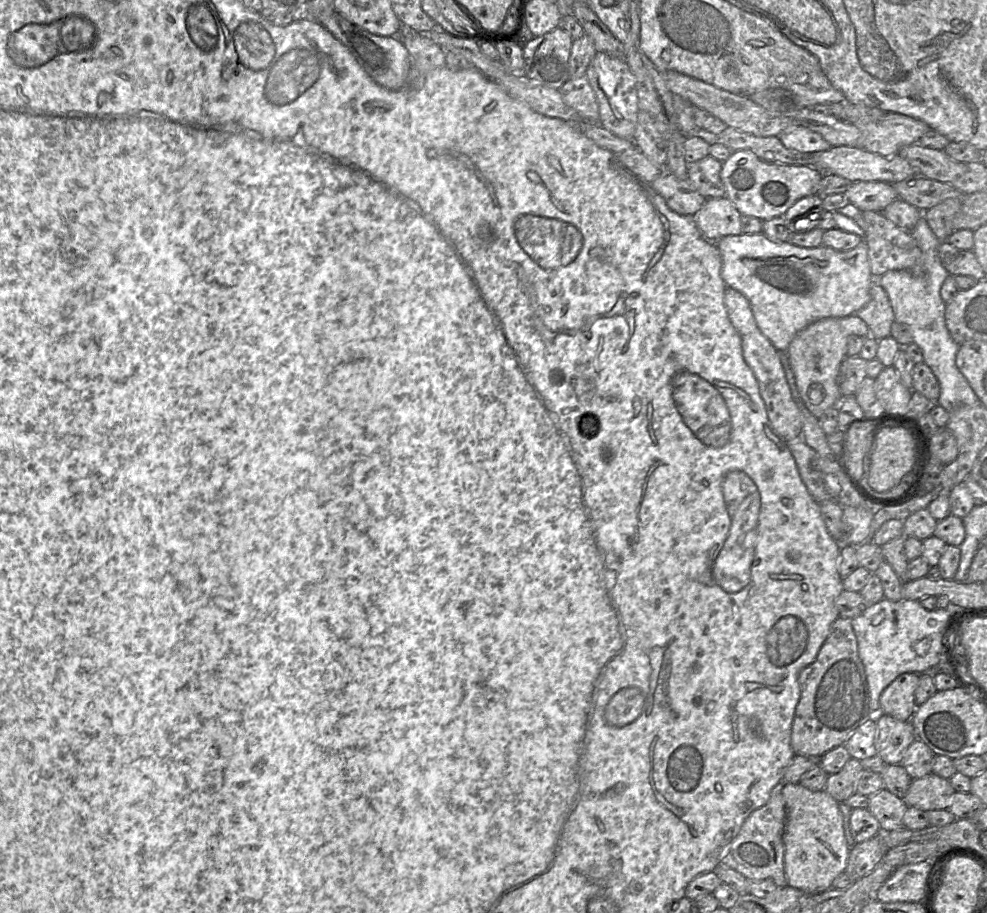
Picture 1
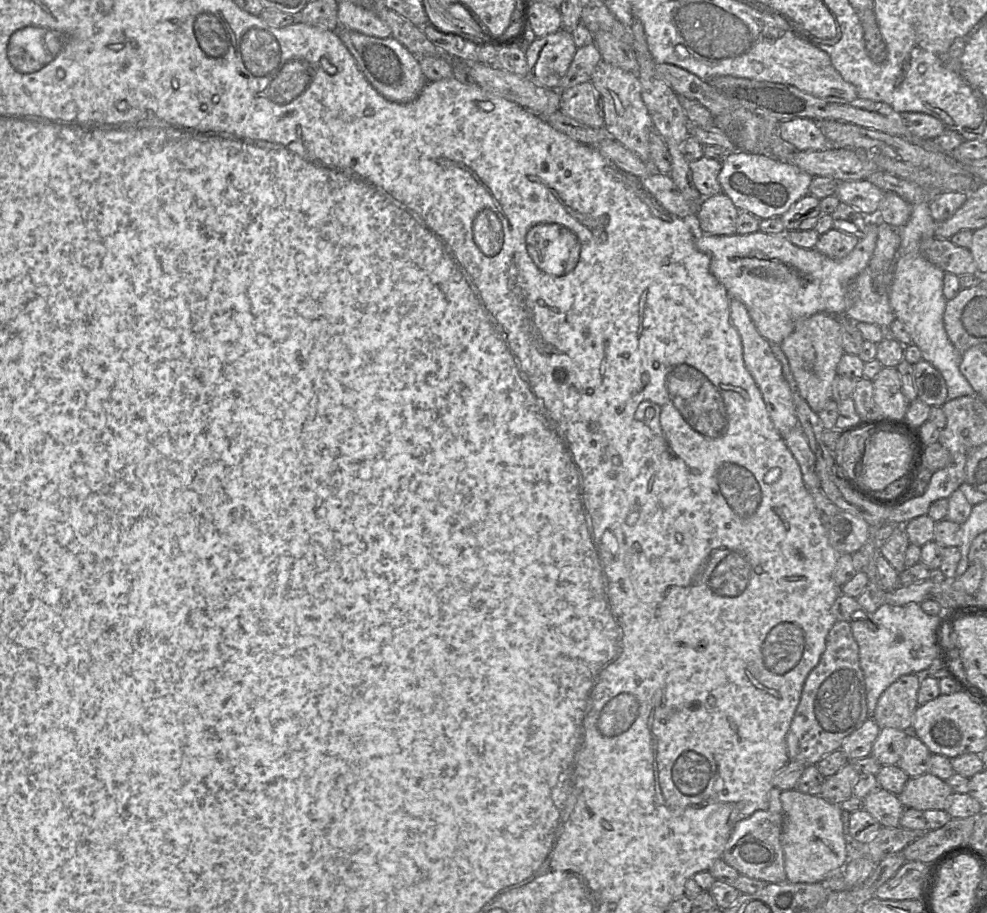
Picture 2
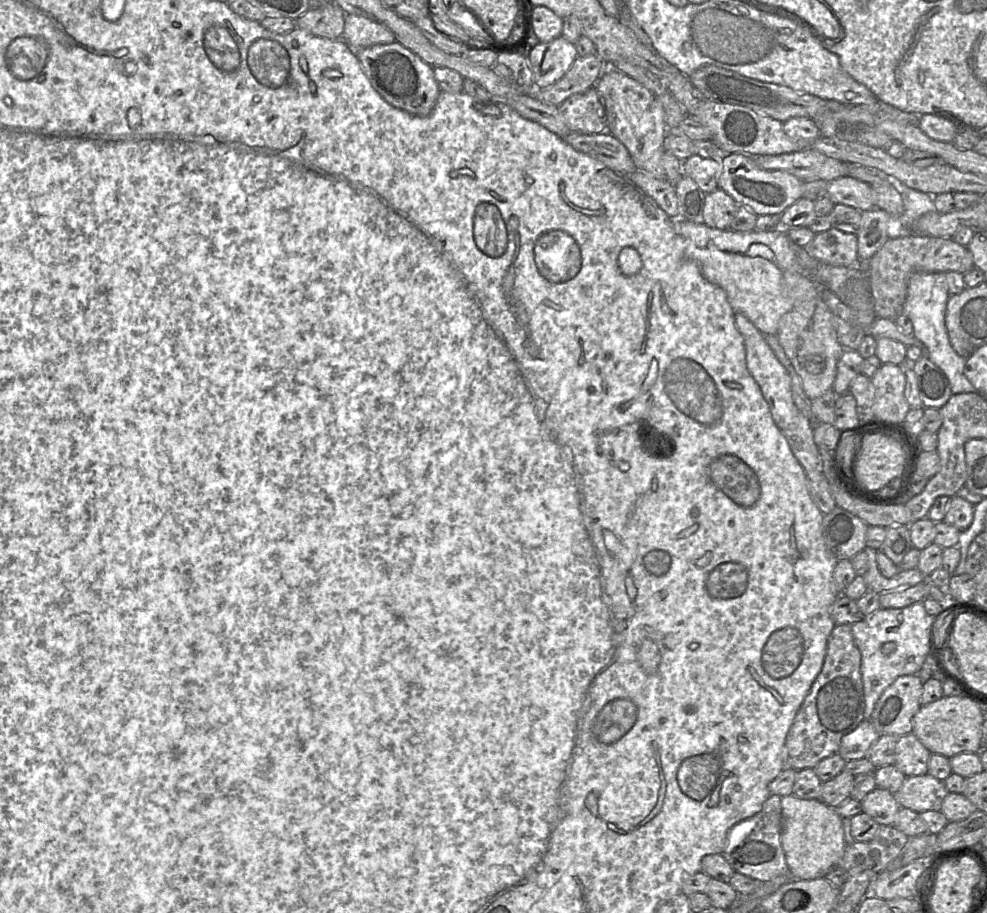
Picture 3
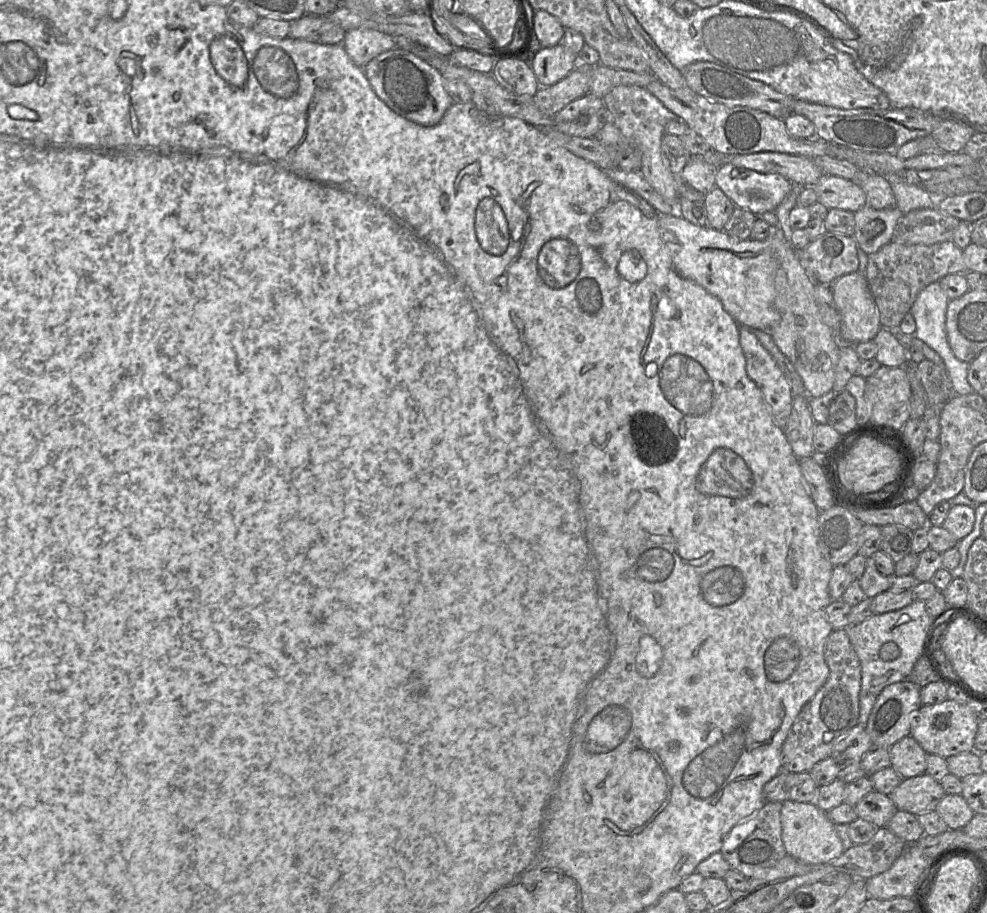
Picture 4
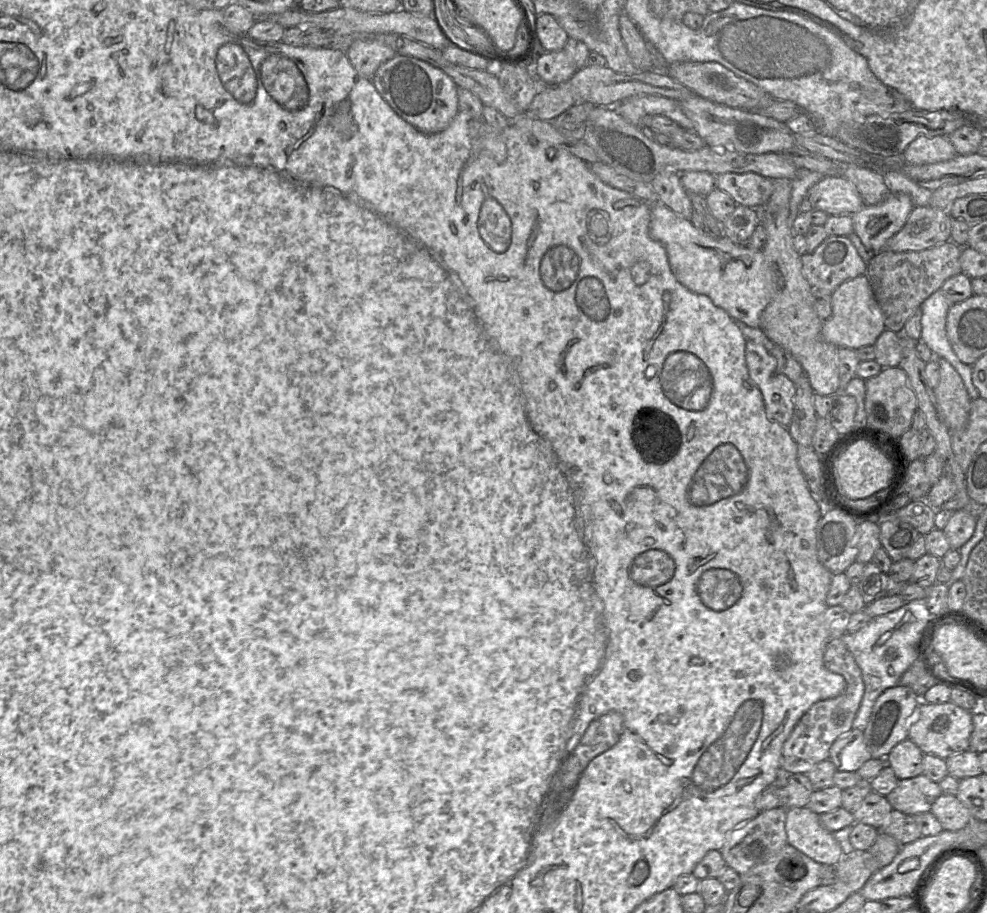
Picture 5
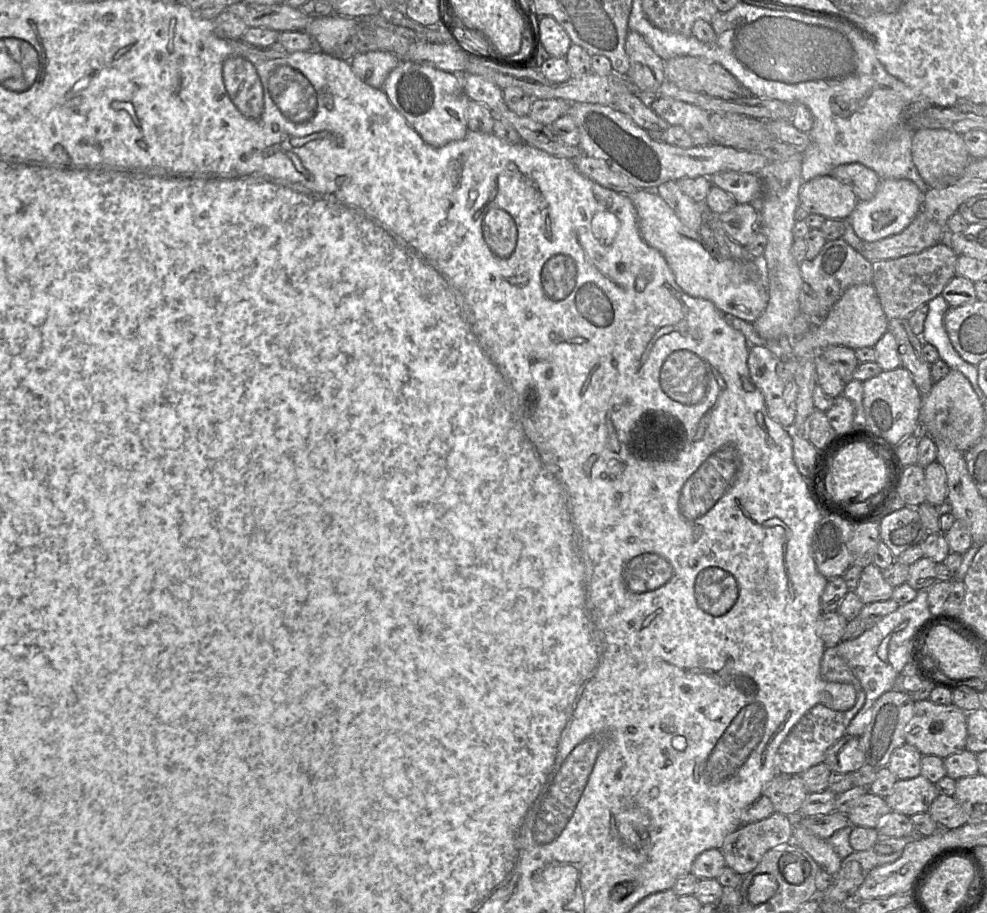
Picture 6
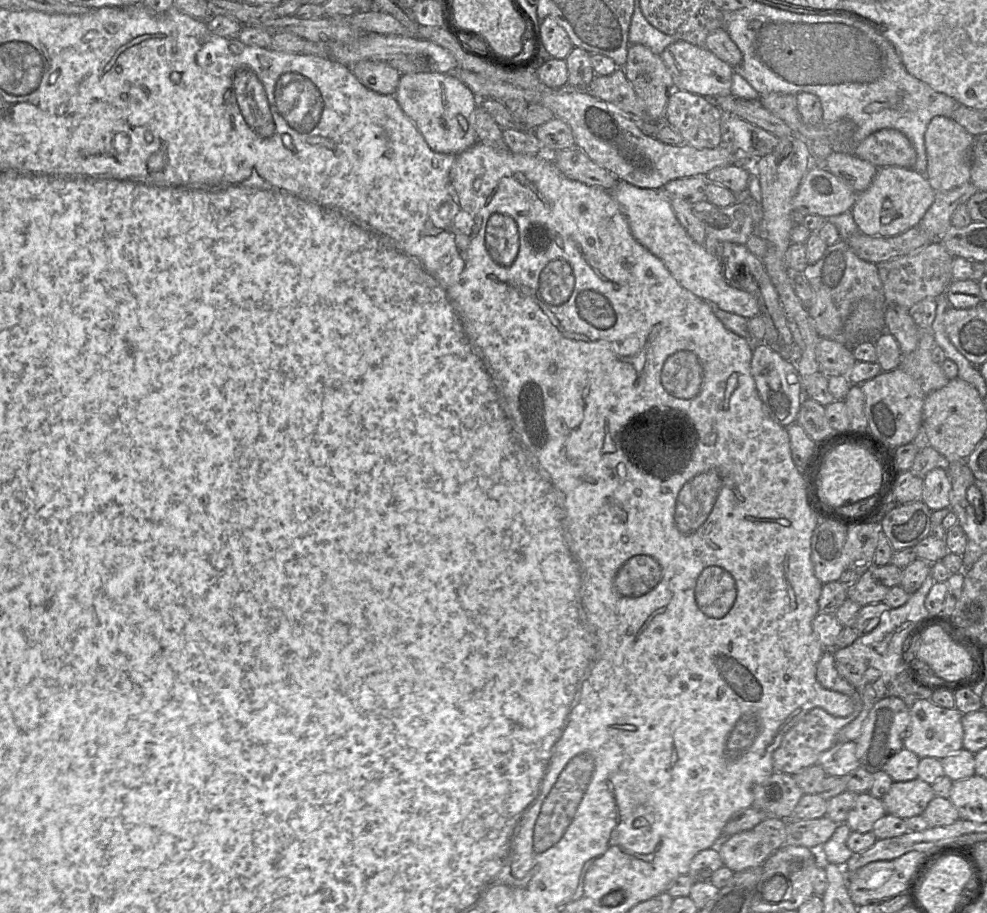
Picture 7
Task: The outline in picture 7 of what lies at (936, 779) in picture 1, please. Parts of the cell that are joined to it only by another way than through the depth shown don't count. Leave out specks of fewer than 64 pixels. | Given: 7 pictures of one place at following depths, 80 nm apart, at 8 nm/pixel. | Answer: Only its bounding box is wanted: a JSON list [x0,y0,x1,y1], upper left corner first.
[882,778,935,819]

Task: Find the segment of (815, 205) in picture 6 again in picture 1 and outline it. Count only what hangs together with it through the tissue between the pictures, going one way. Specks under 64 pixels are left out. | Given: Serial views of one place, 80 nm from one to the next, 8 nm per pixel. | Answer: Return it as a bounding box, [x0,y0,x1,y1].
[843,182,898,212]

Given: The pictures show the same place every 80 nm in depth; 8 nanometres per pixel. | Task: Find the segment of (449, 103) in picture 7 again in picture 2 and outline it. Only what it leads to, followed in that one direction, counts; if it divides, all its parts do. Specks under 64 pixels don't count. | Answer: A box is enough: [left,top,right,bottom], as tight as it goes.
[336,27,427,103]

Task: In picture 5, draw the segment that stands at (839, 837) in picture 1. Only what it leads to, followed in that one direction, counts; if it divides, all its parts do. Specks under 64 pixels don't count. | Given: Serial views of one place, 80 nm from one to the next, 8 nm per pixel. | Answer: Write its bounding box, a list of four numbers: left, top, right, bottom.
[785,807,844,865]

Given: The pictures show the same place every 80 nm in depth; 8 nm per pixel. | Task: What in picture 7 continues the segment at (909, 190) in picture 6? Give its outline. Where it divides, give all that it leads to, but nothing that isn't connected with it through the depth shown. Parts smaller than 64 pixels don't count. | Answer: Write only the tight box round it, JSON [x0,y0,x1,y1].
[851,168,936,237]

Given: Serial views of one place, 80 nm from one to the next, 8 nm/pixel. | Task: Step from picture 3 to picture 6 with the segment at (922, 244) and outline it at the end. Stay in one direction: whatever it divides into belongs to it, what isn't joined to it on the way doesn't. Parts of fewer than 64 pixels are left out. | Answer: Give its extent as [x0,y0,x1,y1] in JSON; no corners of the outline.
[871,242,958,320]

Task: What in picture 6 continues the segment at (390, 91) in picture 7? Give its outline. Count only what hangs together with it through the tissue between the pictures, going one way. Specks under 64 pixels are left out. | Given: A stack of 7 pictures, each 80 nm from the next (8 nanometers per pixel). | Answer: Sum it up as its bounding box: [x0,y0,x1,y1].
[349,51,401,89]

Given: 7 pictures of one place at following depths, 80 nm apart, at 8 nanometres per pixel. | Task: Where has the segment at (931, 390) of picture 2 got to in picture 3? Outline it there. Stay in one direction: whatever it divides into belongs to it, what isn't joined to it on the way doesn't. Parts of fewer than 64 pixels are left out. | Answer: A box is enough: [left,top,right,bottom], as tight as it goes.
[911,355,953,409]

